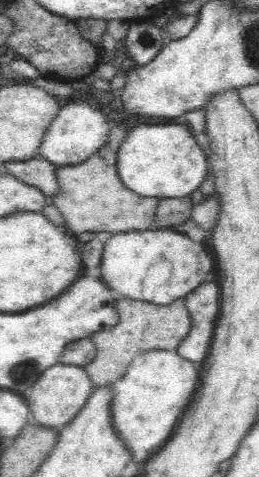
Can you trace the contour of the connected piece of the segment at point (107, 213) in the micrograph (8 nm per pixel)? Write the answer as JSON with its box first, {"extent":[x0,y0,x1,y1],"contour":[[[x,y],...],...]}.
{"extent":[51,125,158,237],"contour":[[[112,125],[111,133],[107,143],[97,151],[95,155],[89,157],[86,161],[76,165],[59,166],[55,169],[55,180],[57,180],[57,191],[51,195],[53,205],[57,207],[62,214],[64,229],[69,229],[69,234],[97,232],[103,237],[127,233],[129,231],[143,231],[149,229],[149,223],[153,221],[158,200],[156,198],[141,197],[133,193],[123,185],[123,182],[117,175],[117,157],[121,143],[127,135],[127,125]]]}

